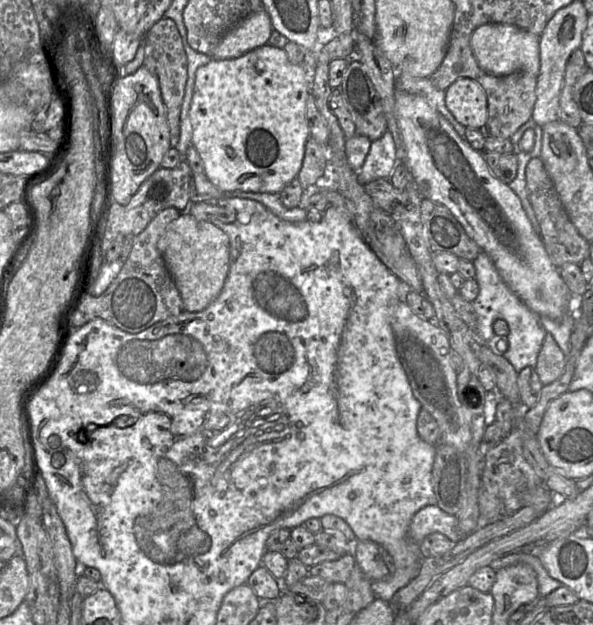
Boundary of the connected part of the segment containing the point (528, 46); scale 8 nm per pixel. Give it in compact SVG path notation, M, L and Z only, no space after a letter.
M487 23L476 28L470 39L472 52L480 68L495 76L524 72L538 77L540 37L514 25Z

